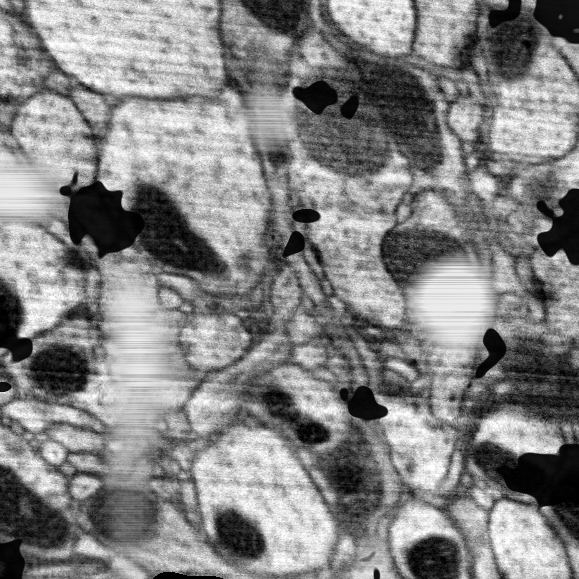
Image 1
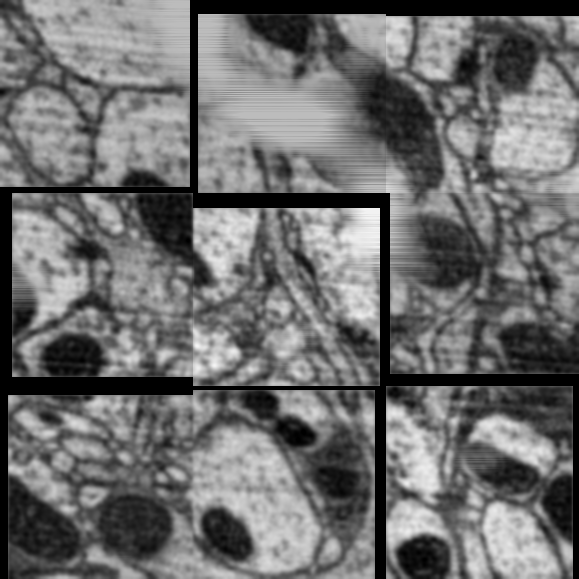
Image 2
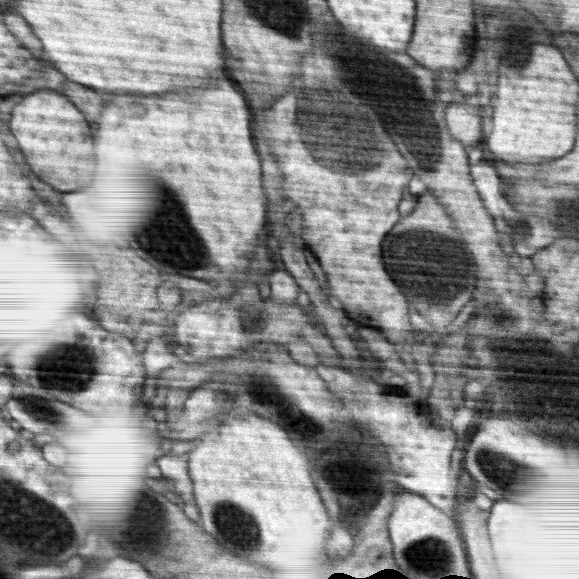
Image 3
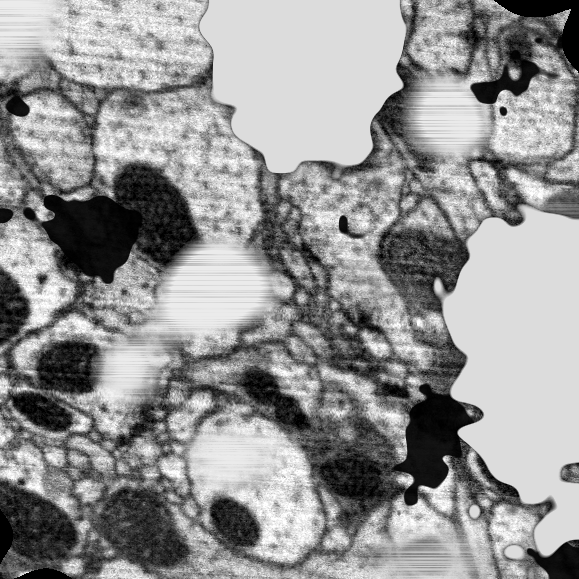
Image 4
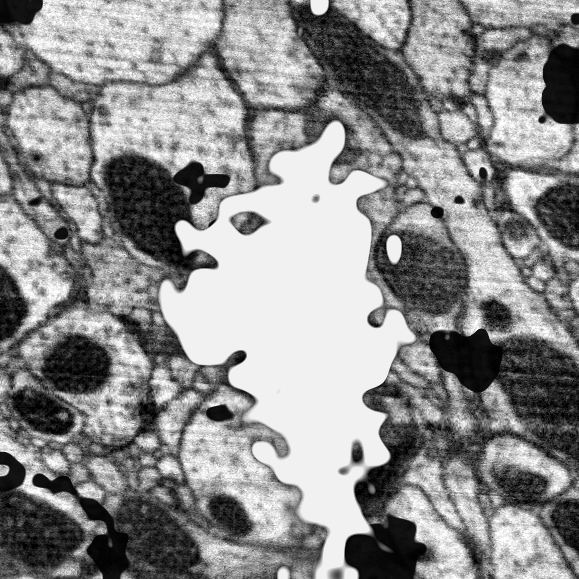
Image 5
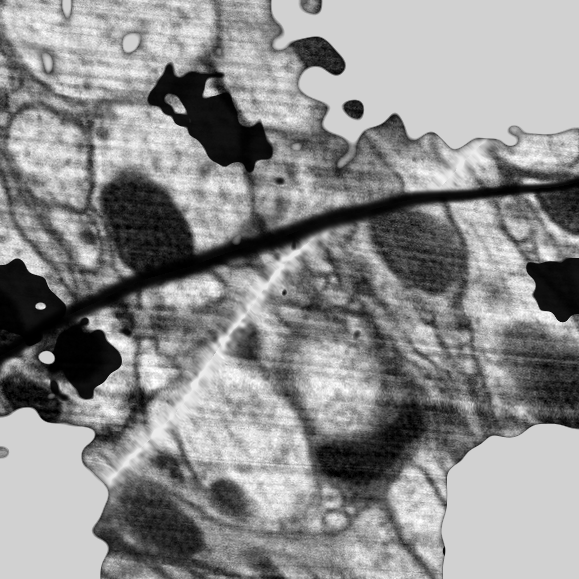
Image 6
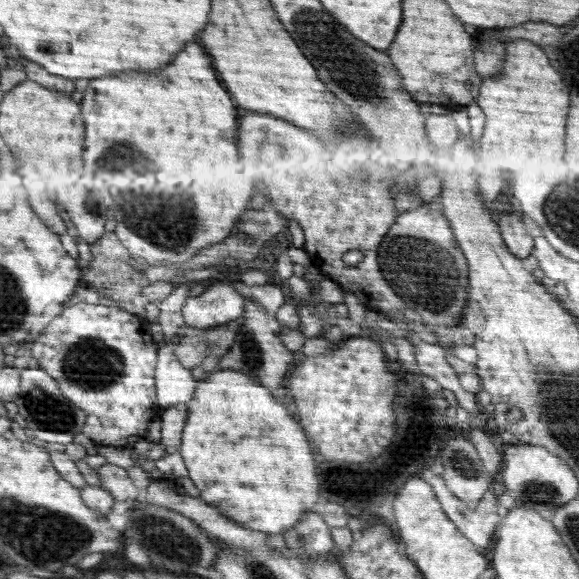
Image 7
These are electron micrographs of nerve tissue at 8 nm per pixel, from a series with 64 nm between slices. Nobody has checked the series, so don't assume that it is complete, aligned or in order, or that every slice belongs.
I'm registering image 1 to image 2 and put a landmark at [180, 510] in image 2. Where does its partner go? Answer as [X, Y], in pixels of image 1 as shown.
[172, 502]

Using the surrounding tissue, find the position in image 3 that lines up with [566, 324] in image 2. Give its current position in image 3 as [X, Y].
[563, 337]

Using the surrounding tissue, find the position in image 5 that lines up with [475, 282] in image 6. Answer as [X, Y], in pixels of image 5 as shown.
[473, 301]

